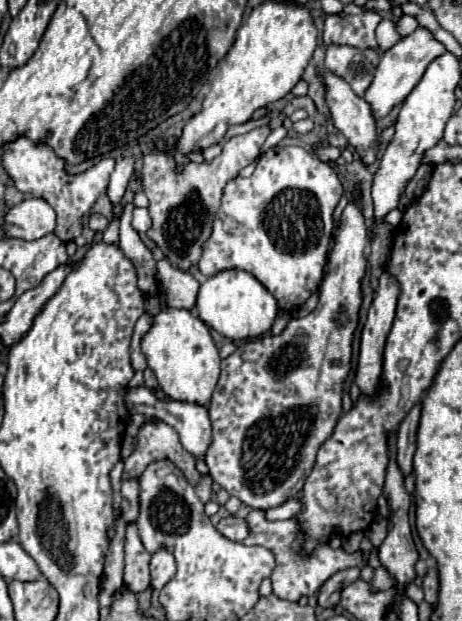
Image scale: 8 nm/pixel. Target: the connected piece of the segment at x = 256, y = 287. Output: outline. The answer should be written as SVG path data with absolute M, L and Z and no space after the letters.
M222 270L200 284L196 310L198 310L198 318L212 330L220 332L230 340L242 340L242 338L260 336L270 330L278 314L278 302L250 272Z

